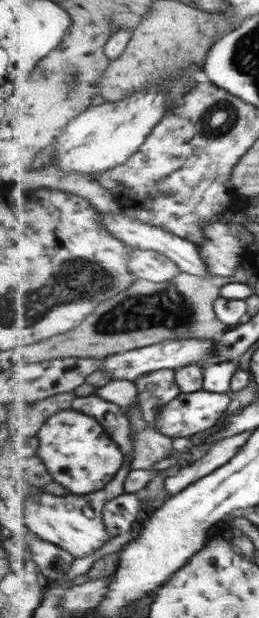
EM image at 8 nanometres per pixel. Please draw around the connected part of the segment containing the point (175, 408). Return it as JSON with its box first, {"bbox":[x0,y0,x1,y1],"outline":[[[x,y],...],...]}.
{"bbox":[158,392,231,438],"outline":[[[199,392],[181,393],[165,405],[158,418],[159,432],[173,438],[188,438],[203,432],[205,435],[220,424],[231,404],[228,393]]]}

